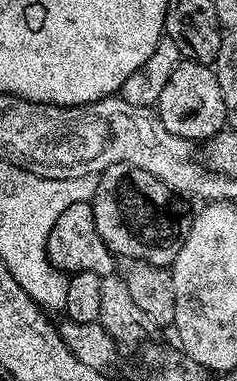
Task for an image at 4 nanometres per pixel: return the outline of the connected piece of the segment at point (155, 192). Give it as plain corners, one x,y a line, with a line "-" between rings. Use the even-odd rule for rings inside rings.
113,163
98,174
95,196
90,203
97,235
101,235
116,258
127,257
128,262
144,261
170,267
189,235
193,213
187,210
188,202
161,183
161,179
149,175
149,171
141,171
141,167
129,163

